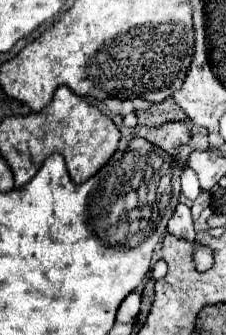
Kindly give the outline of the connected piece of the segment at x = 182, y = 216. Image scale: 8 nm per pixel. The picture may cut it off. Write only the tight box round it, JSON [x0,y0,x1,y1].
[169,204,196,240]

